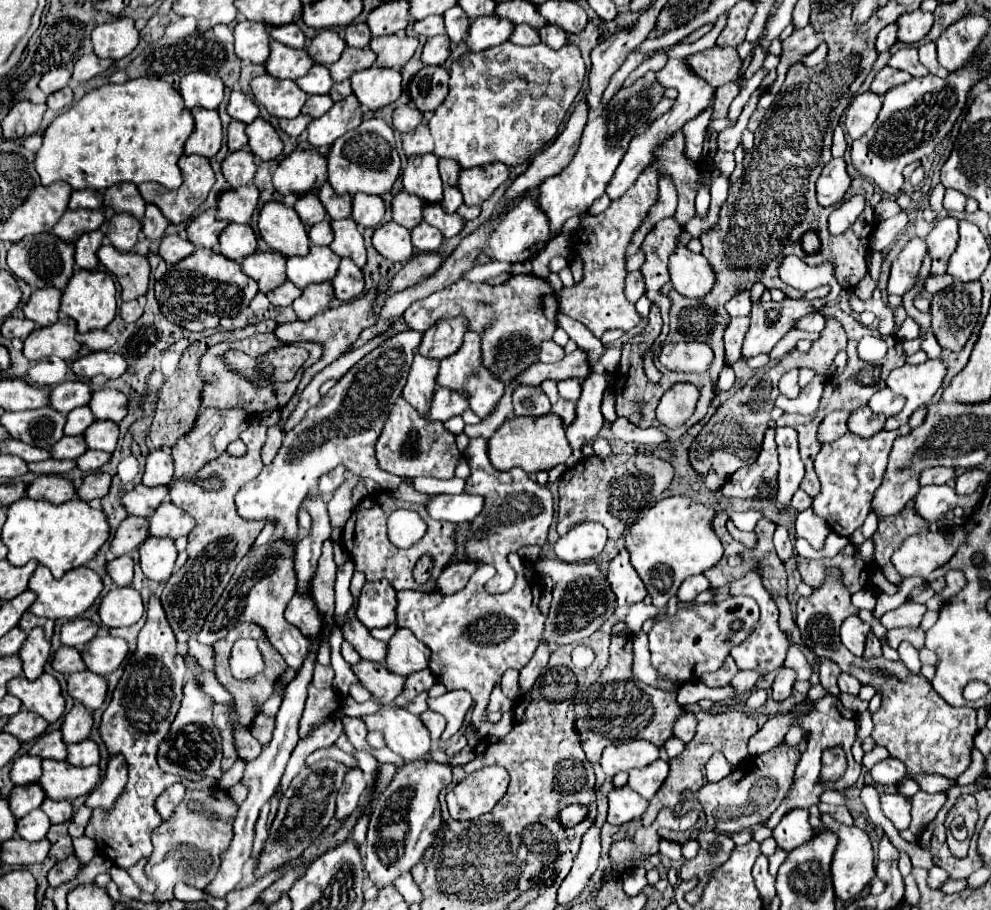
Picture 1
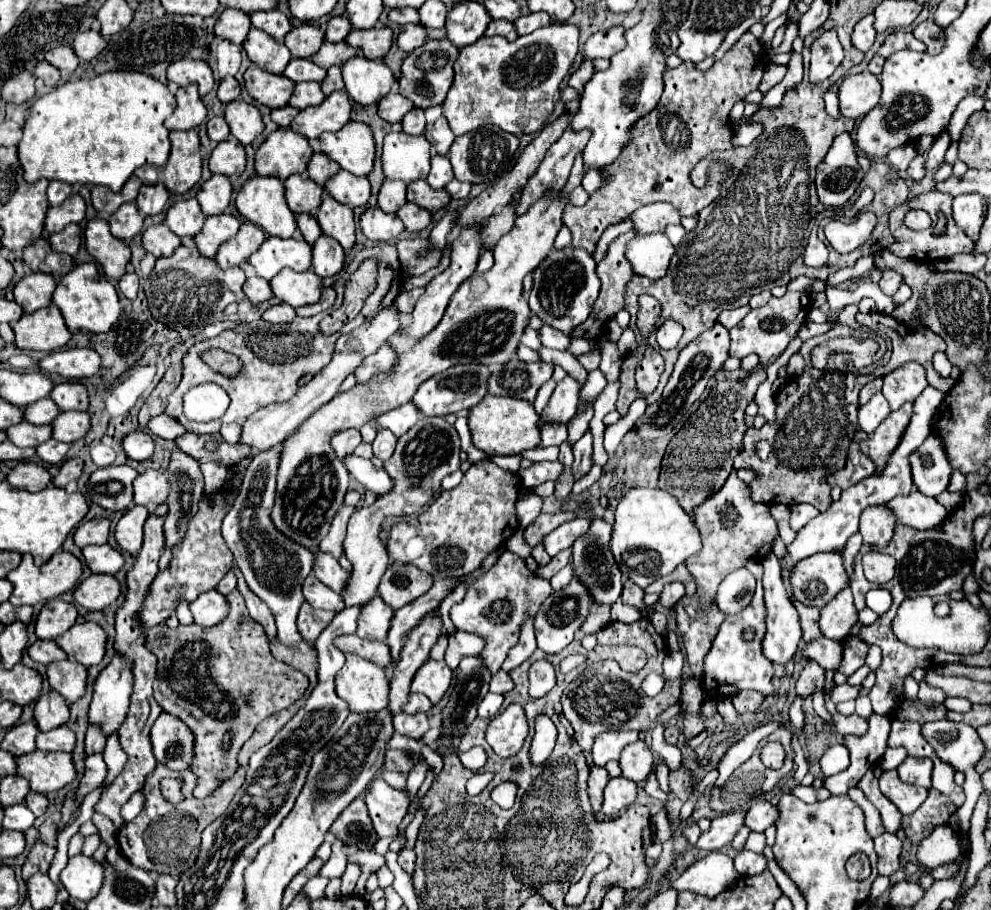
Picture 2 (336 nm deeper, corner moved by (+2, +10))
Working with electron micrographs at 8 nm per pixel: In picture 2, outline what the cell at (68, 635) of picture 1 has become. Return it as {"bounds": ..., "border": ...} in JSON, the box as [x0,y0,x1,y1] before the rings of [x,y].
{"bounds":[35,600,77,640],"border":[[[49,600],[43,610],[37,616],[35,634],[38,639],[55,640],[65,634],[77,620],[77,608],[75,604],[63,602],[63,600]]]}

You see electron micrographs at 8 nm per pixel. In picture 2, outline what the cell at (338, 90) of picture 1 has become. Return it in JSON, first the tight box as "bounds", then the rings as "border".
{"bounds":[321,66,345,94],"border":[[[333,66],[327,70],[327,78],[321,82],[321,88],[323,88],[323,94],[331,94],[335,90],[343,90],[345,84],[343,84],[343,78],[341,78],[341,68],[339,66]]]}

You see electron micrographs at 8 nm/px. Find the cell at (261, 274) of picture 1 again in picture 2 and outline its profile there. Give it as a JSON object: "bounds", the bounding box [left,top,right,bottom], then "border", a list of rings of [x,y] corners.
{"bounds":[217,224,267,268],"border":[[[243,224],[237,232],[237,236],[233,236],[233,240],[225,242],[219,252],[217,252],[217,264],[221,268],[231,268],[231,266],[245,266],[249,256],[263,244],[263,240],[267,238],[267,234],[257,228],[255,224]]]}

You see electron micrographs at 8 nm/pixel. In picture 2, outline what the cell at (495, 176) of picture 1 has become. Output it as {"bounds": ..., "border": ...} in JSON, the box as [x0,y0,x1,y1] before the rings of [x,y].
{"bounds":[447,128,519,186],"border":[[[479,128],[479,130],[473,130],[473,132],[461,136],[461,138],[455,138],[447,156],[453,164],[457,180],[469,182],[469,184],[491,186],[513,168],[517,148],[519,148],[517,136],[513,136],[501,128]]]}

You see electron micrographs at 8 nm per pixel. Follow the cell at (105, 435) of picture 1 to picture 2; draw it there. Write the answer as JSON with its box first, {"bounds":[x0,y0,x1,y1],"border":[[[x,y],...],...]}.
{"bounds":[51,412,91,444],"border":[[[61,412],[51,426],[55,440],[71,444],[87,436],[91,430],[91,418],[87,412]]]}

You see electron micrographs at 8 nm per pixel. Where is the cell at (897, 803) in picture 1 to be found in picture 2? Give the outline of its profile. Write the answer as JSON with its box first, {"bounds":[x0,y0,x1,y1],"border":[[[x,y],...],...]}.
{"bounds":[879,770,927,814],"border":[[[889,770],[889,772],[883,772],[881,774],[879,788],[881,788],[883,796],[889,798],[901,810],[901,814],[915,812],[923,804],[923,800],[927,798],[927,788],[903,784],[897,778],[897,772],[895,770]]]}

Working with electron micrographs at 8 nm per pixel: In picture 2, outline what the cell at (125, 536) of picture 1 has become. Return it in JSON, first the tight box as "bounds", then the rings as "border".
{"bounds":[73,518,111,548],"border":[[[93,518],[85,524],[81,524],[73,536],[75,544],[79,548],[85,548],[89,544],[105,544],[109,538],[109,530],[111,530],[111,520],[109,518]]]}

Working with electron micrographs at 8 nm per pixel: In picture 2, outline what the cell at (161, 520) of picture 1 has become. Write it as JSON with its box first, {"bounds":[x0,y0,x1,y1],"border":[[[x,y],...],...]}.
{"bounds":[133,468,169,510],"border":[[[149,468],[149,470],[141,472],[141,476],[137,476],[137,480],[133,482],[133,488],[135,488],[135,504],[147,506],[149,510],[167,502],[169,482],[167,482],[165,474],[159,470]]]}

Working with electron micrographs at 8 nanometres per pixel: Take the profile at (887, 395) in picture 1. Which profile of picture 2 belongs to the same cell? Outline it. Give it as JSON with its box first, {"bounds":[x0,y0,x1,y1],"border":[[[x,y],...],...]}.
{"bounds":[859,392,891,432],"border":[[[881,392],[875,394],[865,406],[859,408],[859,428],[865,432],[873,432],[889,416],[889,412],[891,408],[885,396]]]}

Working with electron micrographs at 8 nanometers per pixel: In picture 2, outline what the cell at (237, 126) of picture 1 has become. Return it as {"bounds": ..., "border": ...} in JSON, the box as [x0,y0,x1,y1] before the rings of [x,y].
{"bounds":[207,116,231,144],"border":[[[215,116],[215,118],[211,118],[211,120],[207,122],[207,132],[209,132],[209,140],[211,140],[213,144],[227,140],[229,134],[231,134],[225,116]]]}

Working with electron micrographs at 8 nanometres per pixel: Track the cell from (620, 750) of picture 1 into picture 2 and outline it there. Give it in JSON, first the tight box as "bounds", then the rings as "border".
{"bounds":[593,730,639,766],"border":[[[610,730],[603,732],[601,736],[597,736],[595,744],[593,744],[593,762],[595,766],[605,766],[609,760],[617,760],[617,756],[621,754],[621,750],[639,740],[639,732],[633,730]]]}

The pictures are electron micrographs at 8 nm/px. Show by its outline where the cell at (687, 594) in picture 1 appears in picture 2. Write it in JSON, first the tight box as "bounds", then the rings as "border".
{"bounds":[659,582,685,608],"border":[[[671,582],[671,584],[665,584],[659,602],[663,608],[673,608],[683,596],[685,596],[685,586],[681,582]]]}

